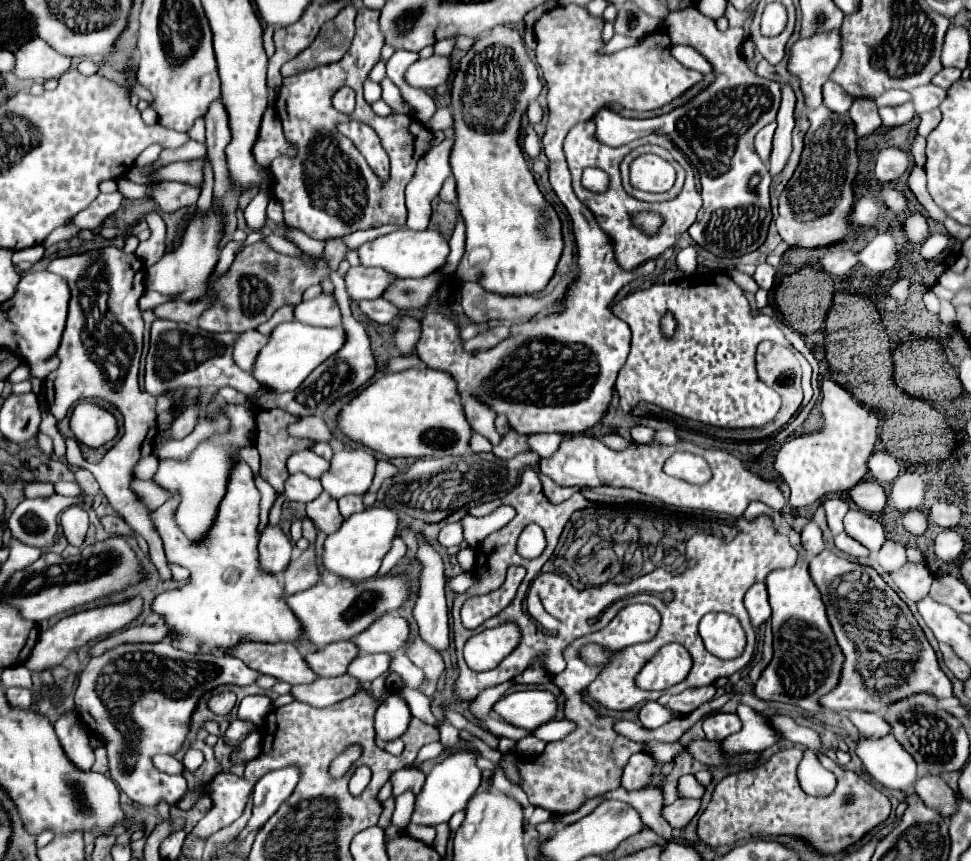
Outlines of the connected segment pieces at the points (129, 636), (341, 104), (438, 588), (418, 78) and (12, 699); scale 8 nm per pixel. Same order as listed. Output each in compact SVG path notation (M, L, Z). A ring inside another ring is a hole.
M155 624L155 626L135 626L135 628L127 628L121 630L113 636L109 636L107 640L95 644L89 652L91 656L99 656L109 648L115 648L117 644L125 644L125 642L159 642L163 638L169 636L169 630L165 628L165 624Z
M341 88L335 96L333 96L333 106L339 112L351 112L355 106L355 92L351 88Z
M421 542L419 550L417 550L417 558L423 564L421 576L419 576L419 594L417 594L417 604L415 604L415 620L419 626L419 634L421 638L437 652L447 652L449 650L449 618L447 618L447 604L445 604L445 576L443 576L443 562L439 558L439 554L427 544Z
M431 56L427 60L419 60L407 70L407 82L415 88L437 88L439 84L445 84L453 72L451 56Z
M7 688L5 698L9 704L13 704L15 708L29 708L31 706L31 692L25 688Z

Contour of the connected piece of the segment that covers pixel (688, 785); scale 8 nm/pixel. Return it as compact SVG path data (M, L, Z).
M693 774L684 775L679 778L679 792L683 798L701 798L705 786L701 786Z

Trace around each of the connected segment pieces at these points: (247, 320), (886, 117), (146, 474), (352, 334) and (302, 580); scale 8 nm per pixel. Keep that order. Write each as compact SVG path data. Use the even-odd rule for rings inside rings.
M329 238L325 240L323 256L315 258L315 268L311 268L295 256L285 256L273 252L269 246L263 242L245 246L241 254L237 254L233 266L229 268L227 274L217 278L213 292L217 294L215 304L203 312L203 316L197 320L199 328L205 332L247 332L257 328L259 324L267 322L273 312L285 304L299 304L303 292L313 286L321 284L323 280L329 278L333 270L337 270L339 262L345 258L349 248L345 246L343 238Z
M905 102L901 106L885 106L885 108L879 108L879 116L883 120L883 126L893 128L909 122L915 116L915 108L911 102Z
M155 454L143 458L141 464L137 464L137 468L135 468L137 478L139 478L139 480L151 480L151 478L155 476L155 472L157 472L157 462L159 462L159 460L157 460Z
M337 272L331 274L331 282L334 285L334 295L337 300L338 306L343 312L343 328L347 332L347 342L345 346L335 354L331 356L329 360L325 360L319 368L315 368L307 380L303 380L303 384L293 390L293 392L281 392L281 394L275 394L275 392L269 392L265 396L261 396L255 406L259 408L283 408L291 414L299 414L299 416L323 416L323 412L335 402L339 400L341 396L347 396L349 392L361 388L367 380L371 380L377 372L377 362L375 362L375 356L371 352L371 344L369 344L369 336L365 332L365 328L351 316L350 310L350 298L346 291L346 284L343 278L339 278Z
M305 520L305 538L311 540L309 548L301 552L299 560L291 560L289 566L283 570L283 588L285 588L287 596L291 596L295 592L303 592L321 580L321 574L317 570L319 566L315 560L317 558L317 552L315 552L317 530L311 520Z

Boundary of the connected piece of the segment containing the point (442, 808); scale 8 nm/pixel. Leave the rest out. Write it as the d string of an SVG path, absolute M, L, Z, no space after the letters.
M459 748L459 750L453 750L445 760L441 760L431 770L421 794L417 796L415 814L411 816L411 822L435 826L435 824L441 824L441 822L449 822L449 818L455 812L465 810L469 798L477 792L477 788L481 784L481 768L477 766L477 758L479 758L477 750Z

